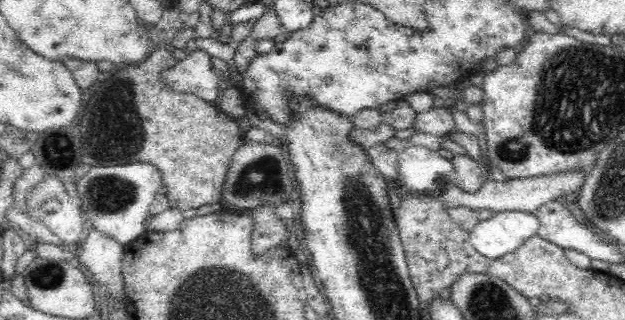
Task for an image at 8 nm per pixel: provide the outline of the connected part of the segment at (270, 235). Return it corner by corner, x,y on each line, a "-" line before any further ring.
257,207
252,212
253,230
251,252
261,256
271,248
288,244
290,233
285,229
283,221
275,214
275,207

